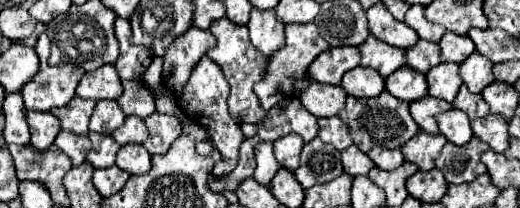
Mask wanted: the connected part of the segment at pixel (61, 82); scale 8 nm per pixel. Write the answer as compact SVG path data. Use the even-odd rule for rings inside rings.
M45 32L39 34L39 42L35 46L41 66L37 76L23 88L23 100L27 110L51 110L57 106L65 106L73 96L75 88L85 74L83 68L71 64L51 66L49 60L49 38Z

